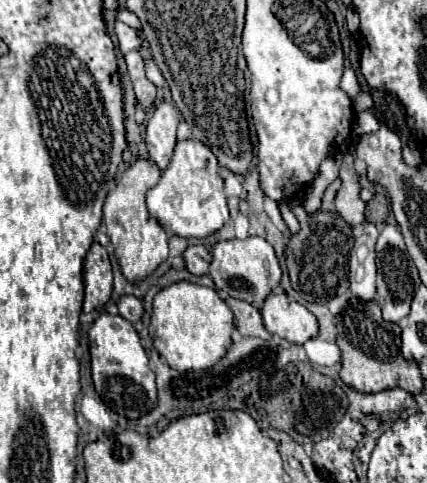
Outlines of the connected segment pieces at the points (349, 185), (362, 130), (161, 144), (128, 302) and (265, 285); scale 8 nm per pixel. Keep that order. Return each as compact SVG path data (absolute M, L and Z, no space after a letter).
M346 153L342 159L340 179L342 179L342 189L336 195L336 211L352 227L360 225L364 223L366 203L360 199L360 183L358 183L358 175L354 171L354 159L350 153Z
M371 111L366 113L358 113L356 115L356 125L353 125L352 130L357 135L364 135L375 132L378 129L378 119L374 117Z
M158 103L146 119L146 145L150 159L160 171L170 165L170 157L176 147L176 127L180 123L180 113L170 103Z
M124 295L124 297L120 297L120 301L118 301L118 311L120 311L120 315L122 315L124 319L128 319L130 323L140 321L142 315L144 315L142 301L136 299L134 295Z
M248 237L246 241L220 241L212 247L212 263L210 263L210 277L216 283L218 291L226 291L230 297L262 305L268 293L272 293L282 279L282 269L274 255L274 247L262 237Z

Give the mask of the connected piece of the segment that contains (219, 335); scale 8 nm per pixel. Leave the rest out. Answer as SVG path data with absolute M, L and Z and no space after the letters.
M178 281L170 287L164 287L156 297L154 297L154 311L152 311L152 321L150 321L150 337L154 341L156 351L160 357L176 371L202 371L214 367L228 351L232 345L232 329L234 329L234 315L230 307L220 299L220 295L202 285L194 285L188 281Z

